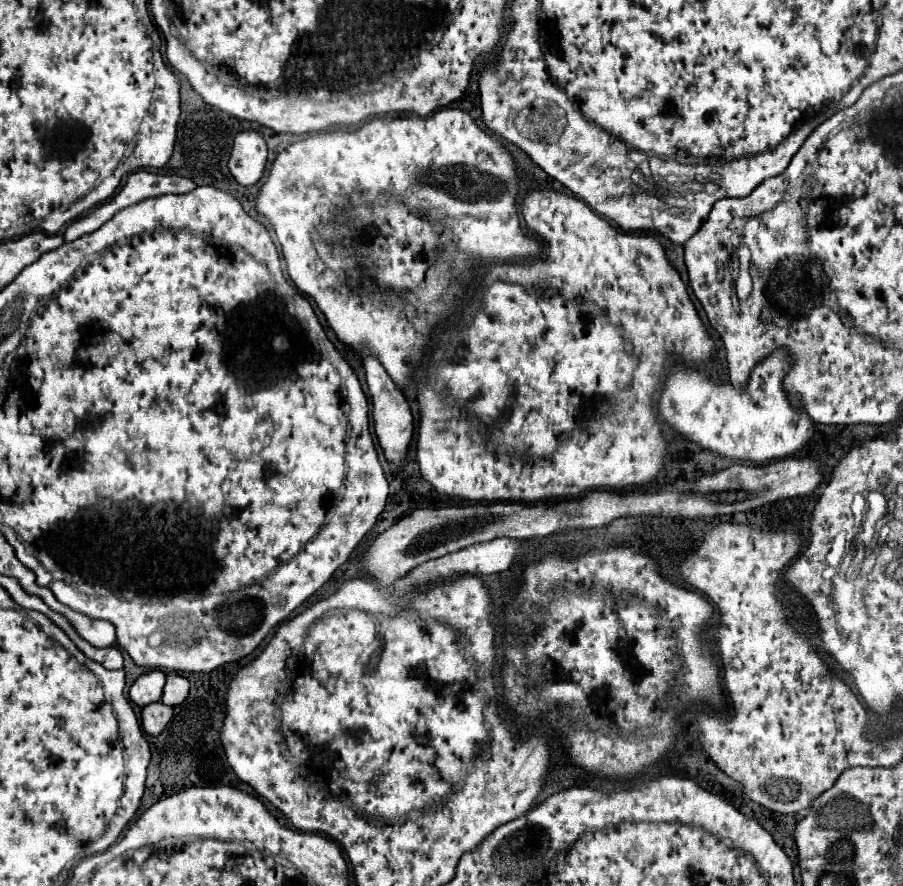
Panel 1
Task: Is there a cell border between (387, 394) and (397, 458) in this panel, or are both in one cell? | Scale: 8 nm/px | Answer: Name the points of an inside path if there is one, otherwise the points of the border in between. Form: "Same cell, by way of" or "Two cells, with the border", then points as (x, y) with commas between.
Same cell, by way of (395, 426)

